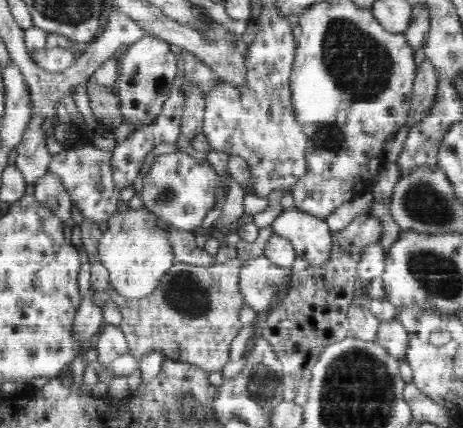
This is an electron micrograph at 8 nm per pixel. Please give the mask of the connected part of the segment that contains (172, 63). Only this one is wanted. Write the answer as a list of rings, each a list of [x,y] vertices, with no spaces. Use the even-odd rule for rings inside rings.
[[[146,34],[136,43],[127,47],[124,57],[118,64],[118,77],[115,83],[114,91],[118,95],[120,110],[122,110],[122,119],[133,122],[134,127],[137,125],[150,124],[153,119],[162,111],[164,102],[169,98],[172,83],[178,70],[178,59],[170,50],[170,43],[156,36]]]

